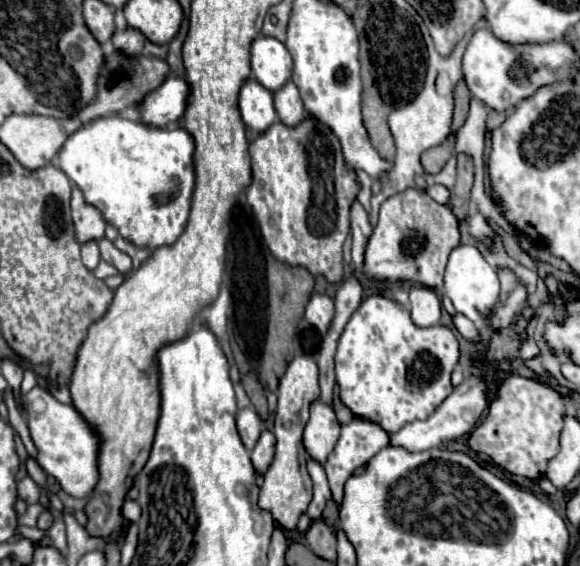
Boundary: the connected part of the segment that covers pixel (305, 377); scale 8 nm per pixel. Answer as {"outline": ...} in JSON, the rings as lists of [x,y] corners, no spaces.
{"outline":[[[296,356],[286,374],[280,378],[278,386],[278,410],[274,420],[276,436],[276,456],[270,470],[264,474],[264,484],[260,490],[260,508],[270,512],[272,518],[284,530],[294,530],[298,518],[306,512],[312,500],[312,482],[306,472],[306,450],[302,446],[302,432],[308,422],[308,410],[314,400],[318,400],[318,366],[308,356]]]}

